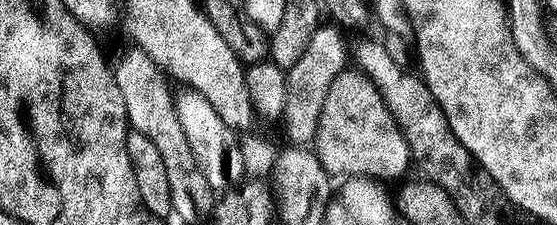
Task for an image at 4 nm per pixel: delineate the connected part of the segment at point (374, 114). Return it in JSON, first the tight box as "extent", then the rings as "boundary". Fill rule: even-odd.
{"extent":[314,67,410,179],"boundary":[[[356,67],[341,71],[326,95],[326,103],[322,103],[314,152],[326,172],[336,179],[403,178],[410,158],[410,146],[401,125],[388,109],[378,87]]]}

